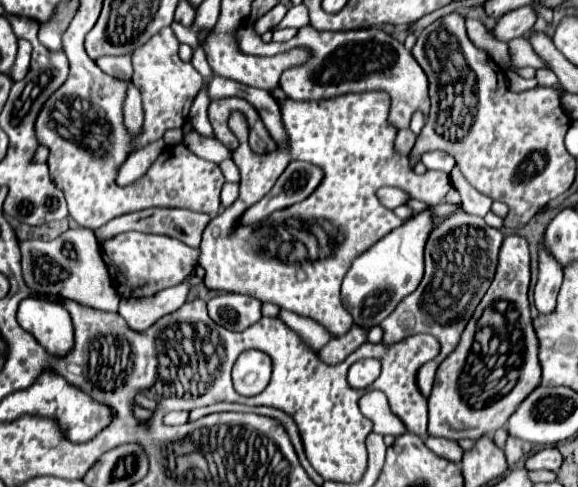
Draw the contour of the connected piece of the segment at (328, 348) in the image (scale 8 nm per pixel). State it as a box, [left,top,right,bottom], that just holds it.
[320,324,368,362]

